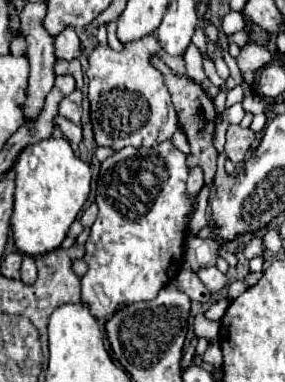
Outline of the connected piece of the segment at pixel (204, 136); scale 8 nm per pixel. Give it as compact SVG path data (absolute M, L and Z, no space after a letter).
M157 54L151 56L151 66L157 68L165 80L165 86L171 94L175 112L179 116L179 126L185 132L189 144L191 144L191 152L187 156L187 166L189 168L201 168L203 176L205 176L205 184L211 184L215 178L215 168L217 168L217 150L213 144L213 136L215 136L215 124L217 124L217 112L213 106L213 100L207 96L207 92L203 90L203 86L199 82L195 82L193 78L189 78L187 74L177 76Z

